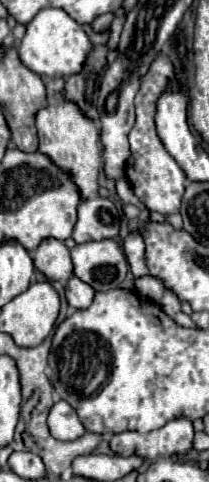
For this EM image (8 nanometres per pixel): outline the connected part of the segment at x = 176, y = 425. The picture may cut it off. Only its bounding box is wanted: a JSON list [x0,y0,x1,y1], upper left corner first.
[111,418,193,460]

